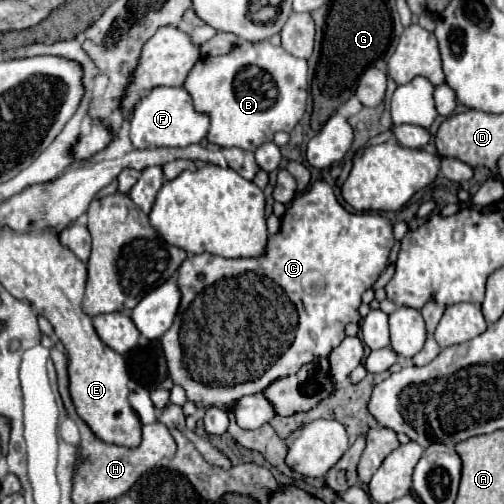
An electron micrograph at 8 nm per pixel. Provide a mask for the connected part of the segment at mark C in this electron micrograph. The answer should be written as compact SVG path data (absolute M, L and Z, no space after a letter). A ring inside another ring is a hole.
M323 180L315 182L311 192L297 196L285 210L285 214L281 216L281 230L275 236L269 236L269 244L263 256L259 258L237 258L237 260L229 260L223 256L215 256L215 254L199 254L199 256L189 256L181 266L179 266L179 276L177 276L177 284L181 290L181 304L177 310L177 316L173 320L173 326L159 338L163 354L167 358L167 372L173 380L173 384L179 384L185 394L187 400L191 400L193 404L197 404L197 408L209 408L215 404L221 404L223 408L231 410L233 406L237 406L239 398L247 396L247 394L257 394L263 392L271 382L275 382L277 378L295 374L301 366L315 362L317 358L327 358L331 354L333 348L337 348L341 344L341 340L345 338L345 326L349 322L359 322L359 304L361 304L361 294L373 286L373 282L379 278L379 274L385 270L387 264L387 256L393 248L395 240L393 240L393 228L389 224L387 218L383 218L381 214L351 214L347 212L335 198L331 186ZM285 296L289 298L289 302L295 306L297 318L291 314L285 314Z

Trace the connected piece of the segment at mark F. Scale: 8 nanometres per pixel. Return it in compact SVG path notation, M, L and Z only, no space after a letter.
M153 88L147 96L141 98L139 106L133 108L129 120L129 138L135 148L175 148L175 146L189 146L197 144L207 136L209 118L205 114L197 114L193 110L191 96L185 88Z

